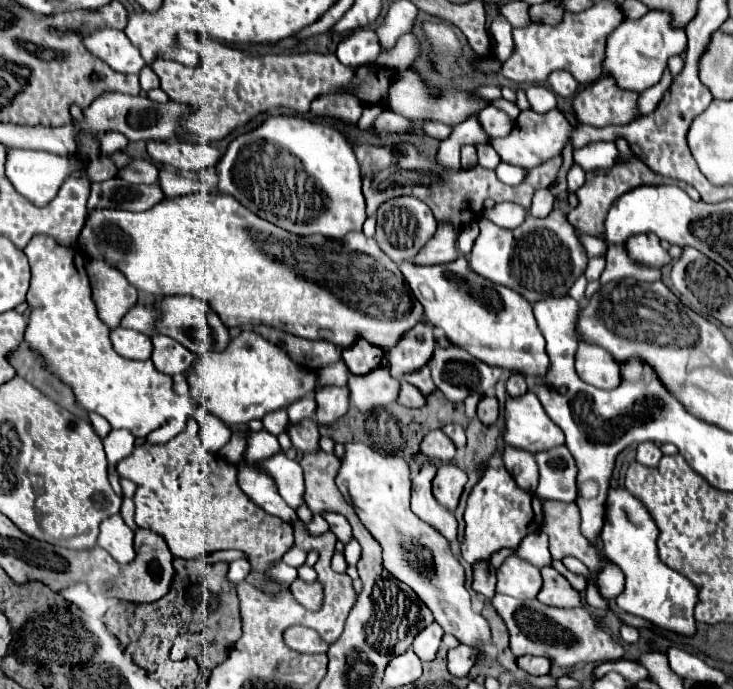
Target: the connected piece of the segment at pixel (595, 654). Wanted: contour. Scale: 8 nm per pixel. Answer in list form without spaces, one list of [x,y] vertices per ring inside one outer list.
[[[495,593],[491,605],[495,607],[495,611],[501,615],[501,619],[509,629],[509,647],[515,657],[541,655],[563,667],[575,665],[579,661],[601,663],[601,661],[613,661],[623,657],[623,647],[615,643],[609,635],[605,641],[605,633],[601,633],[595,627],[585,607],[571,607],[571,609],[547,607],[537,599],[519,601],[515,597],[501,595],[501,593]]]

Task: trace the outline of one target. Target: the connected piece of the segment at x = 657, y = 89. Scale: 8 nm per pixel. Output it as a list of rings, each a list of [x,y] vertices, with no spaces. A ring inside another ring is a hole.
[[[665,71],[663,77],[661,77],[661,81],[657,85],[653,85],[653,87],[649,87],[649,89],[643,91],[643,97],[639,99],[641,101],[639,109],[643,111],[643,115],[649,115],[651,111],[655,111],[659,99],[663,97],[663,93],[667,91],[669,85],[671,85],[671,77],[669,77],[669,71]]]

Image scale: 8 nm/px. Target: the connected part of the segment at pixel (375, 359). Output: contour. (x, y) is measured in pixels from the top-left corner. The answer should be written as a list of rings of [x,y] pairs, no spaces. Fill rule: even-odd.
[[[359,339],[355,347],[343,349],[343,361],[347,369],[355,375],[365,375],[377,367],[387,365],[385,351],[381,347],[371,347],[371,343],[367,343],[365,339]]]

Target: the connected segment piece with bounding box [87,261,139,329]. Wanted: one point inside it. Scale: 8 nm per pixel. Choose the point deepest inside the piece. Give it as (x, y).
(113, 297)

